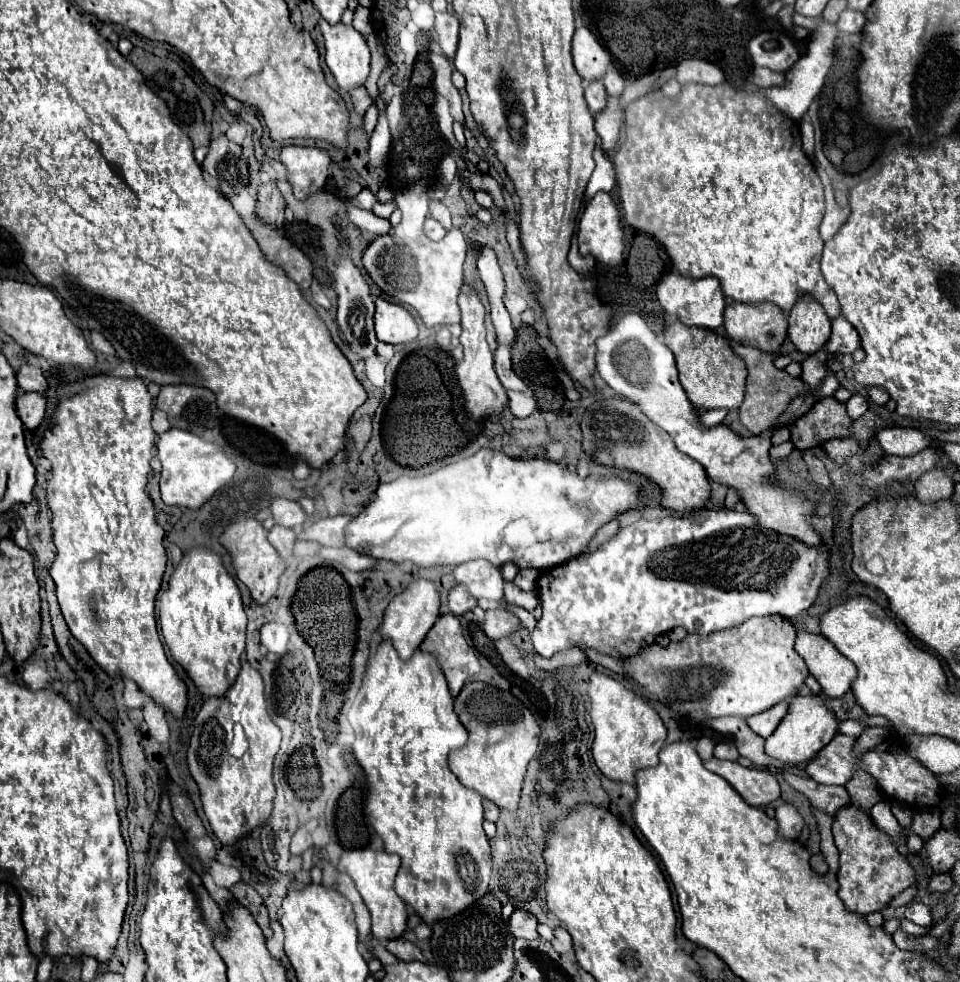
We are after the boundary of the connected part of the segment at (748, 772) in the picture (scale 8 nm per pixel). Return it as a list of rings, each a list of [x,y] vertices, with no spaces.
[[[709,759],[703,761],[705,769],[711,773],[721,775],[727,779],[735,791],[755,807],[765,807],[779,799],[779,783],[775,775],[771,775],[767,769],[753,769],[753,767],[741,767],[737,761],[721,761],[721,759]]]

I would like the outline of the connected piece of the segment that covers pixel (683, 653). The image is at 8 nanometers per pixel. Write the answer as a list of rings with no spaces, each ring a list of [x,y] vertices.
[[[781,615],[753,617],[741,623],[741,627],[733,627],[733,631],[717,631],[717,635],[709,635],[709,639],[701,639],[701,635],[687,635],[679,643],[669,643],[661,647],[657,643],[645,645],[637,655],[629,655],[629,659],[621,657],[625,673],[643,685],[651,695],[655,695],[665,707],[695,719],[717,719],[725,715],[735,715],[747,719],[757,715],[779,701],[791,699],[803,685],[809,675],[805,661],[795,653],[795,629],[789,619]]]

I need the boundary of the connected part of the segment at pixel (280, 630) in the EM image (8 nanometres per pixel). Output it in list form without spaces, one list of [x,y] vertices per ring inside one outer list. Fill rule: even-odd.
[[[267,623],[261,627],[261,645],[267,647],[267,651],[277,653],[277,655],[285,655],[287,643],[289,643],[289,633],[287,633],[285,625]]]

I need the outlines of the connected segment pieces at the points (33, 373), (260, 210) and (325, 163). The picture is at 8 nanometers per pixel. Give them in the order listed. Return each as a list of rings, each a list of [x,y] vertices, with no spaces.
[[[21,365],[21,367],[15,371],[15,379],[17,379],[19,389],[23,389],[23,391],[43,393],[43,391],[47,389],[45,375],[41,373],[39,367],[33,367],[33,365]]]
[[[263,181],[257,189],[257,205],[255,205],[257,215],[275,227],[283,227],[283,209],[285,201],[277,185],[273,181]]]
[[[289,145],[281,149],[281,163],[287,169],[287,181],[297,199],[307,199],[321,191],[329,173],[329,155],[315,147]]]

